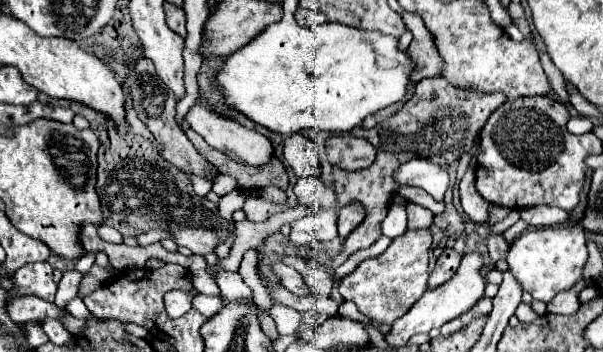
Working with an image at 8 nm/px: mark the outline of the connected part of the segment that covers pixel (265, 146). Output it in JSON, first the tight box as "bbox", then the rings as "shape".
{"bbox":[184,100,272,166],"shape":[[[200,100],[194,104],[194,108],[188,110],[188,114],[184,116],[184,120],[188,122],[188,126],[198,132],[212,148],[228,154],[230,158],[234,158],[236,162],[242,162],[242,164],[250,164],[250,166],[262,166],[270,160],[270,154],[272,154],[272,144],[266,136],[242,126],[240,122],[236,122],[234,118],[230,116],[222,116],[218,112],[214,112],[210,108],[210,104],[206,100]]]}

